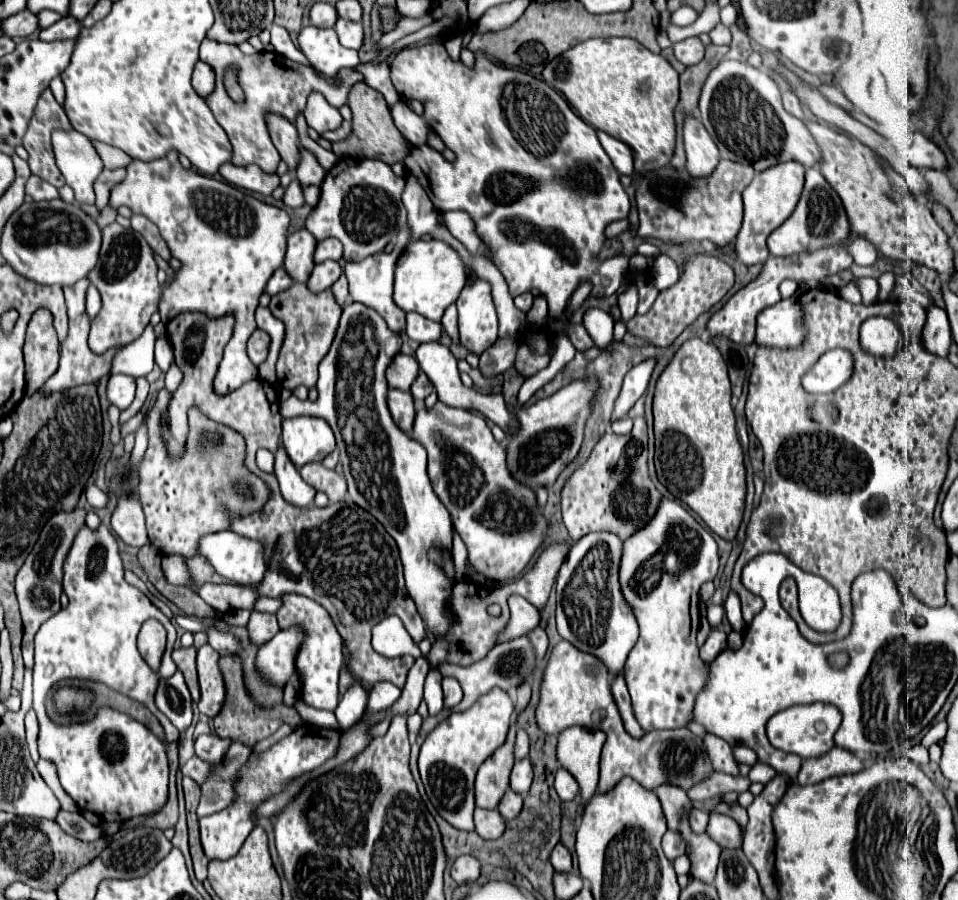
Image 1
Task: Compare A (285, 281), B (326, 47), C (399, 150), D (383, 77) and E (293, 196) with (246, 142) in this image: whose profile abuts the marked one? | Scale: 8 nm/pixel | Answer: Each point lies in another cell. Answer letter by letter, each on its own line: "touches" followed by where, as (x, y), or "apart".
A: apart
B: touches (341, 69)
C: touches (350, 88)
D: touches (359, 73)
E: apart

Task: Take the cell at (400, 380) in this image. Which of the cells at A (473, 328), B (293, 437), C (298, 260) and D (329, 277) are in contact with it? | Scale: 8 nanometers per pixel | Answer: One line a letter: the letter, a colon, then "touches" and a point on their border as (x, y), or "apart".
A: apart
B: apart
C: apart
D: apart

